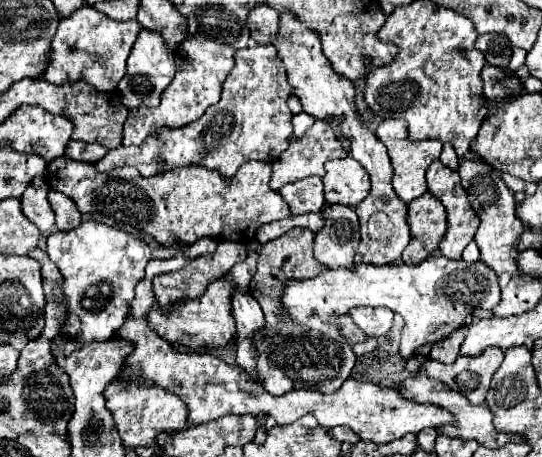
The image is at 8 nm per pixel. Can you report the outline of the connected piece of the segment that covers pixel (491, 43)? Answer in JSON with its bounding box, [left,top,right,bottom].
[475,32,511,66]

